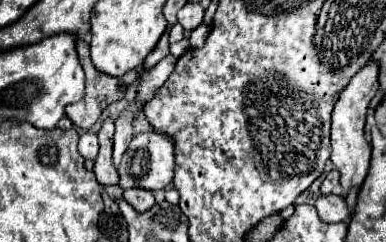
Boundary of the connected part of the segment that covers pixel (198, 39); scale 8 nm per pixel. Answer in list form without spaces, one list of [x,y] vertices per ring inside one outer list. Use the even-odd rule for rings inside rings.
[[[200,25],[200,27],[196,27],[192,33],[190,33],[190,45],[194,47],[194,49],[200,49],[202,45],[204,45],[204,41],[206,41],[206,37],[208,37],[208,27],[206,25]]]

